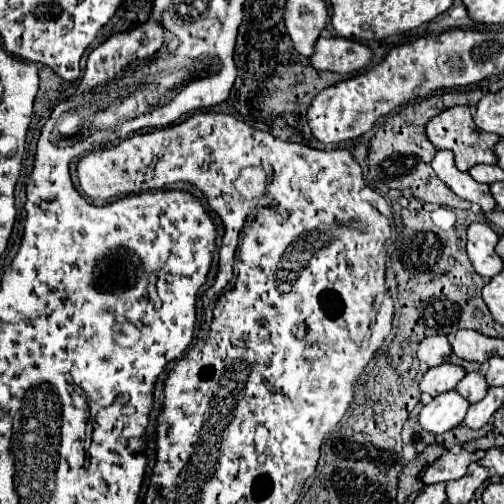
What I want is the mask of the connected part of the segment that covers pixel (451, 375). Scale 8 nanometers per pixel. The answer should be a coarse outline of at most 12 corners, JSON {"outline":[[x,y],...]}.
{"outline":[[453,363],[429,369],[419,387],[437,397],[453,391],[465,369]]}

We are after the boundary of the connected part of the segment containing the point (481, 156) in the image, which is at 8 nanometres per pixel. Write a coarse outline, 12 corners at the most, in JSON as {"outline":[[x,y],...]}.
{"outline":[[467,105],[427,123],[437,149],[455,153],[459,171],[497,163],[499,137],[479,131]]}

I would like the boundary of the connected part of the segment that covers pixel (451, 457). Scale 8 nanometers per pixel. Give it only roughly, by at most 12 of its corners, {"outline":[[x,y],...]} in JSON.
{"outline":[[485,451],[441,455],[421,479],[425,485],[455,481]]}

